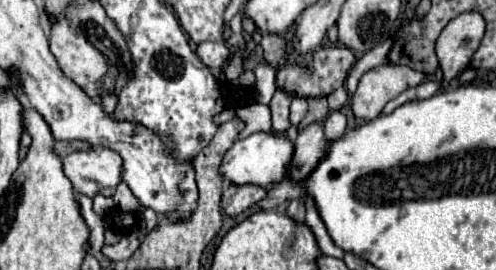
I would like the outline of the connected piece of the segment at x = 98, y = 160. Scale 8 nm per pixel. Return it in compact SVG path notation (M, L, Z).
M105 147L69 153L63 157L63 169L75 191L89 197L95 197L97 193L113 195L121 181L121 159L115 151Z

